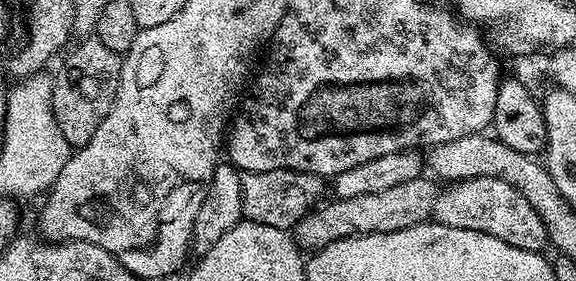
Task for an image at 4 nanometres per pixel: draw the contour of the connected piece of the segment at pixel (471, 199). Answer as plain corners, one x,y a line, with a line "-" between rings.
472,177
457,180
441,187
436,193
431,219
442,226
454,226
458,230
478,230
490,234
490,238
502,238
518,250
540,252
549,243
543,220
530,202
514,186
496,178

